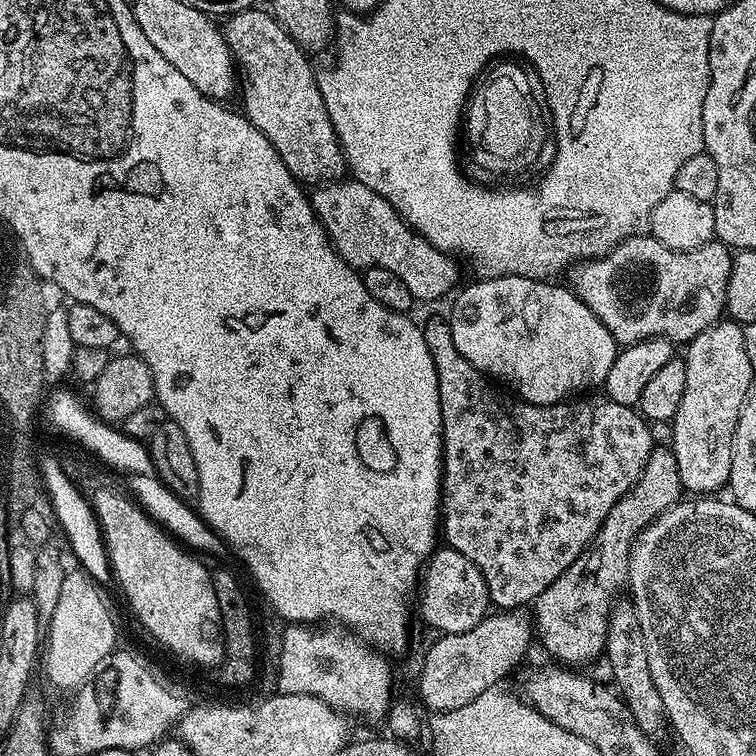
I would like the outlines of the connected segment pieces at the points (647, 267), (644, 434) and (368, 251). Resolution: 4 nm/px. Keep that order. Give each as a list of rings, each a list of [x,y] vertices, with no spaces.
[[[650,234],[629,236],[604,256],[573,263],[567,269],[567,283],[579,300],[610,330],[617,345],[627,346],[661,336],[673,342],[693,340],[725,315],[726,290],[730,278],[733,253],[719,242],[703,244],[689,252],[671,252]]]
[[[436,316],[433,320],[423,321],[424,337],[426,347],[434,358],[434,370],[438,374],[438,394],[440,395],[440,409],[442,410],[442,442],[444,443],[444,458],[442,461],[442,536],[446,539],[447,547],[460,551],[470,558],[471,562],[482,572],[489,588],[491,603],[500,610],[511,610],[513,608],[524,608],[531,605],[537,596],[566,571],[584,552],[589,541],[596,536],[596,531],[606,514],[636,484],[650,458],[654,441],[652,441],[653,429],[649,421],[640,415],[636,408],[627,408],[618,402],[607,398],[600,400],[576,400],[561,402],[558,404],[527,404],[525,400],[517,399],[515,395],[507,396],[499,392],[495,383],[489,382],[484,373],[478,371],[473,364],[466,362],[462,354],[452,341],[452,326],[447,319]]]
[[[344,178],[339,182],[325,182],[313,192],[316,193],[311,193],[310,199],[314,214],[326,230],[333,248],[350,267],[363,270],[382,266],[398,274],[398,278],[406,282],[406,290],[410,290],[416,302],[440,300],[457,287],[456,279],[460,272],[452,261],[455,259],[417,234],[398,214],[398,210],[394,210],[394,206],[390,206],[382,194],[374,194],[370,186]]]

